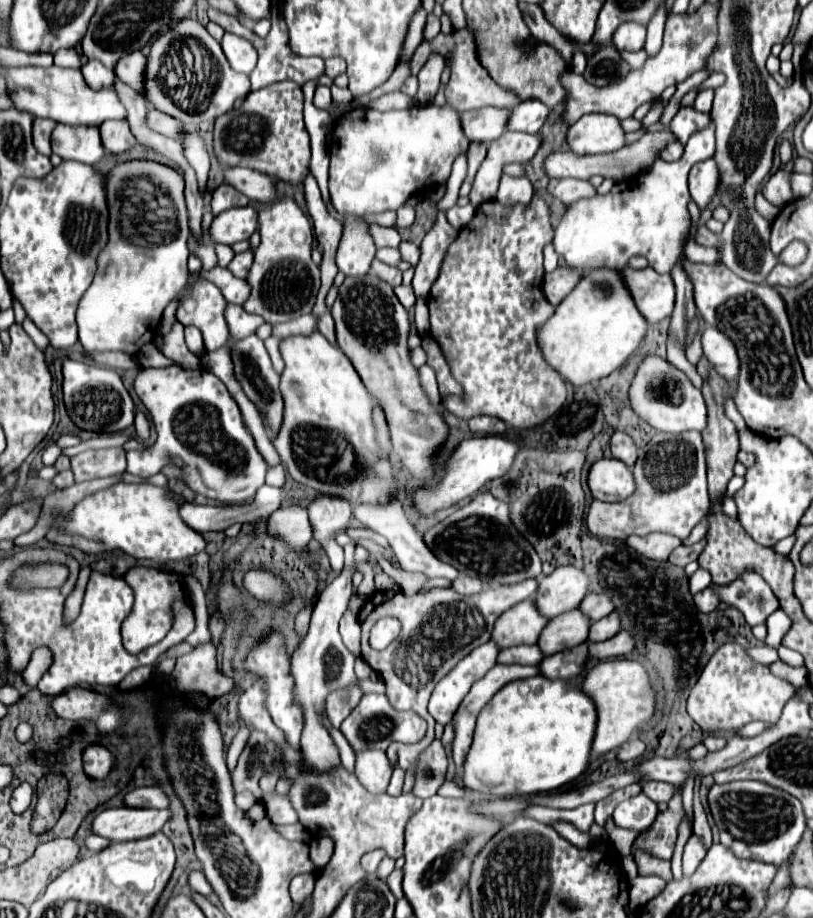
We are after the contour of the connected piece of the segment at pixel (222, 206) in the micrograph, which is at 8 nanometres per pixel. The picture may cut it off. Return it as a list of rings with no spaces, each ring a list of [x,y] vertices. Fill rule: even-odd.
[[[222,183],[212,193],[212,213],[214,215],[218,215],[226,209],[232,209],[232,207],[246,207],[246,205],[248,205],[248,199],[228,183]]]

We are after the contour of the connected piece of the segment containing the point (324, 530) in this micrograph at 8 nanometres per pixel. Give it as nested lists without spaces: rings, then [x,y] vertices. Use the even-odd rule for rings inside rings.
[[[318,493],[308,501],[308,515],[314,527],[314,539],[326,551],[332,569],[342,571],[344,551],[334,541],[334,533],[340,529],[340,525],[334,523],[348,523],[352,519],[352,505],[348,503],[348,499]]]

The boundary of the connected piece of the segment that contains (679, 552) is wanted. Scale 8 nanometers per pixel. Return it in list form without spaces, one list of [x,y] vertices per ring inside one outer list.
[[[704,539],[700,541],[700,543],[696,543],[696,545],[692,545],[692,547],[684,547],[684,545],[680,545],[680,547],[676,547],[672,553],[670,553],[670,565],[674,565],[674,567],[686,567],[690,561],[696,561],[698,559],[698,555],[700,555],[700,551],[702,551],[702,547],[704,547]]]

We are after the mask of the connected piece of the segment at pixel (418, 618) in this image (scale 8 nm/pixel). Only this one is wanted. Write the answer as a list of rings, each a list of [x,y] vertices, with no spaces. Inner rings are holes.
[[[526,579],[516,585],[488,587],[478,595],[466,597],[466,595],[458,595],[452,587],[436,587],[424,593],[404,595],[400,585],[394,585],[386,591],[376,591],[364,603],[358,615],[358,621],[362,627],[362,649],[360,649],[362,659],[384,679],[386,695],[394,709],[414,711],[428,723],[428,731],[418,743],[412,743],[412,745],[392,743],[388,747],[386,753],[394,767],[408,769],[418,757],[418,751],[422,751],[422,747],[430,745],[430,739],[434,739],[434,719],[426,709],[434,685],[470,651],[490,641],[490,631],[496,619],[516,603],[524,599],[532,599],[536,587],[538,583],[534,579]],[[380,617],[396,617],[402,623],[402,631],[400,631],[400,637],[394,643],[390,643],[384,651],[374,651],[368,643],[368,633]]]

